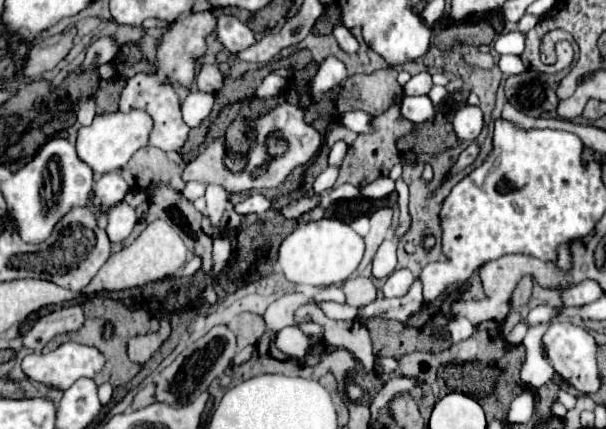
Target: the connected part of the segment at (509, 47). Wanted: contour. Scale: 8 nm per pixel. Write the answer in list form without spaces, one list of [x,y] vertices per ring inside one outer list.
[[[511,31],[495,39],[495,51],[499,55],[521,55],[523,49],[525,49],[525,35],[519,31]]]

